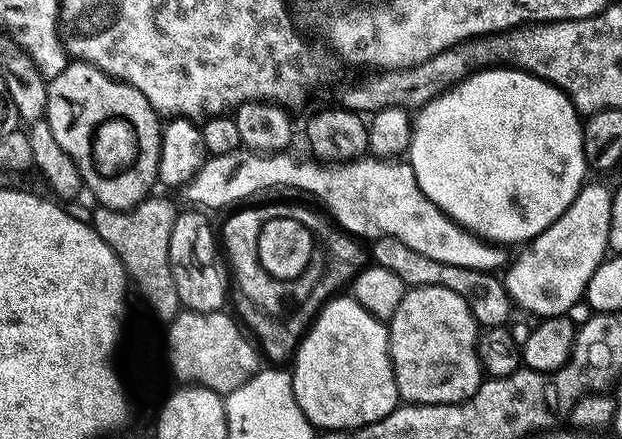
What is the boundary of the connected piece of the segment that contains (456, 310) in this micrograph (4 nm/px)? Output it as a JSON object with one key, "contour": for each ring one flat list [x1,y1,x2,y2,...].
{"contour":[[426,285,425,287,408,287,402,297,402,302,398,304,398,309,394,309,394,317,387,320,388,329,388,352,392,358,392,368,394,369,394,377,398,385,398,393,401,400,406,403,421,403,422,405,446,405,447,403,461,403,466,401,474,394,480,384,484,382,486,376,484,366,480,364,480,337,482,328,476,322,474,313,470,309,470,305,458,293,454,293,454,289,446,289,438,285]]}

